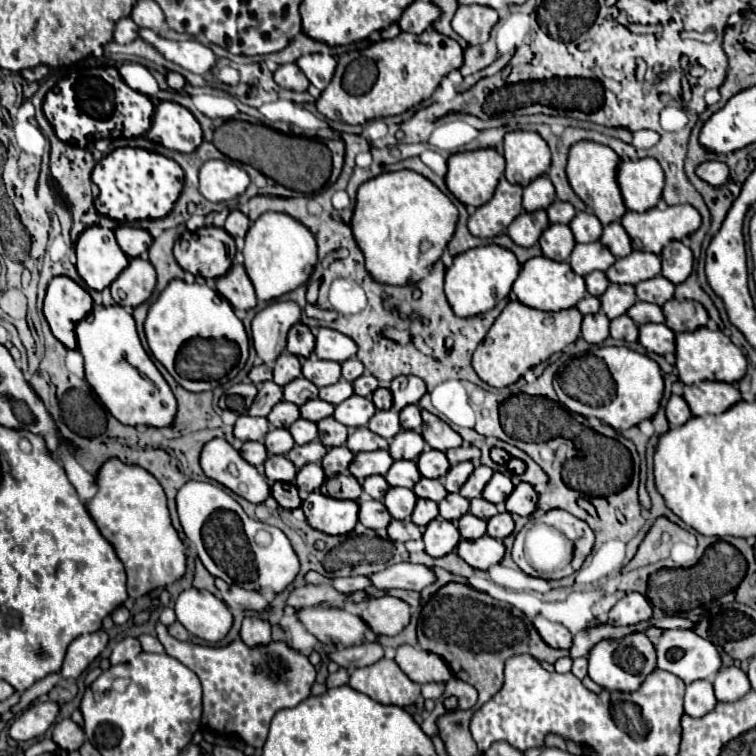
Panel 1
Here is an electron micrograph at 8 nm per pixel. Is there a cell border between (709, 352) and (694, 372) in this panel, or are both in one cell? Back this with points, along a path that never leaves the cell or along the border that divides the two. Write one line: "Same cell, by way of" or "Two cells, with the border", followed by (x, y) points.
Same cell, by way of (701, 361)

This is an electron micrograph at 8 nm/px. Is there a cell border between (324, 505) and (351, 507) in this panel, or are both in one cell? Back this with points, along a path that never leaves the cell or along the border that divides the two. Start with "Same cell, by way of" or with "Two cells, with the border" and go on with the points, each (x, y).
Same cell, by way of (338, 507)

